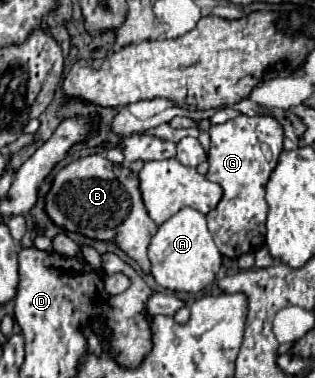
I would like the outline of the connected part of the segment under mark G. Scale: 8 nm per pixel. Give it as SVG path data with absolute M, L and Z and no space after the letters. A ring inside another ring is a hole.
M238 115L222 125L210 127L212 147L208 153L208 181L222 187L224 195L208 219L208 229L214 235L216 247L228 259L238 259L246 253L256 253L264 245L266 235L266 199L264 189L284 151L284 127L270 115Z

